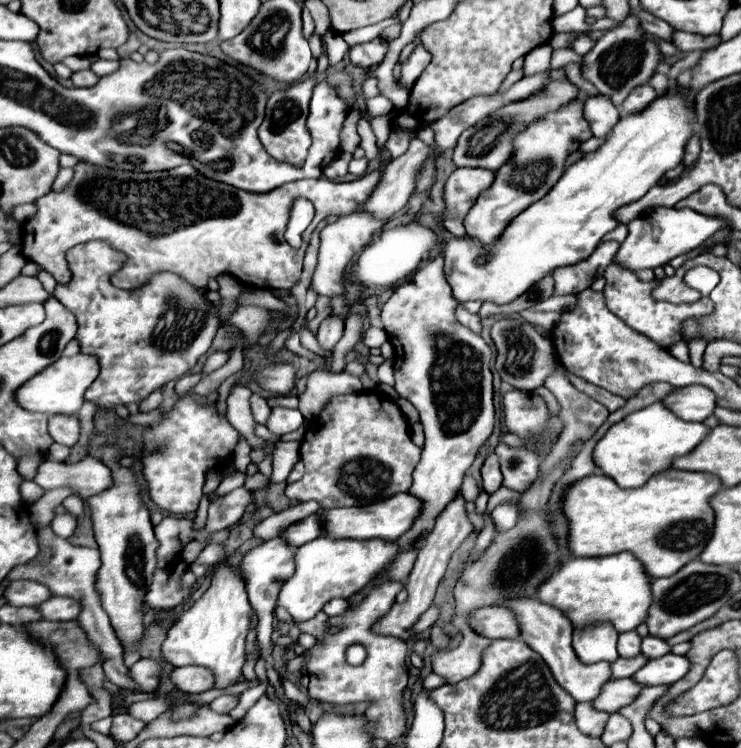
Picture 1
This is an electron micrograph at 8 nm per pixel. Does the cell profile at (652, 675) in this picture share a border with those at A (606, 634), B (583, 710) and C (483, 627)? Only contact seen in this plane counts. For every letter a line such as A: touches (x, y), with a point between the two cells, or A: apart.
A: apart
B: apart
C: apart

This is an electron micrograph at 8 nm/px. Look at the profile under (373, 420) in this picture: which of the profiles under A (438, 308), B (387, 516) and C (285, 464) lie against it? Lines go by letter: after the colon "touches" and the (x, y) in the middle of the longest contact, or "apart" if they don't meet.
A: touches (414, 469)
B: touches (382, 499)
C: touches (299, 451)

